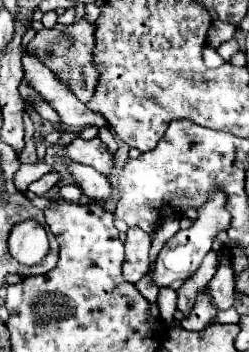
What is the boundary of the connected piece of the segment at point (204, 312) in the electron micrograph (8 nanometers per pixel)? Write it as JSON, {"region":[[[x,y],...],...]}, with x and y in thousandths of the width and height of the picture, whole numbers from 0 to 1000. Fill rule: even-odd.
{"region":[[[807,818],[799,835],[791,835],[791,852],[783,852],[783,864],[775,864],[767,892],[759,892],[743,909],[727,909],[727,926],[735,926],[743,938],[815,938],[823,926],[839,926],[839,909],[847,909],[863,892],[871,892],[871,869],[847,858],[831,824]]]}

